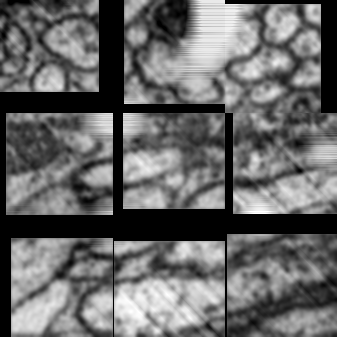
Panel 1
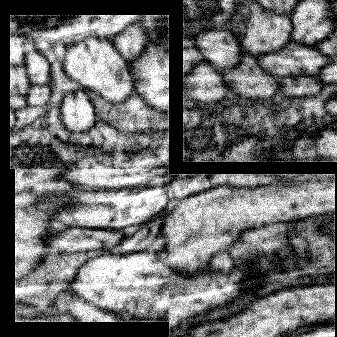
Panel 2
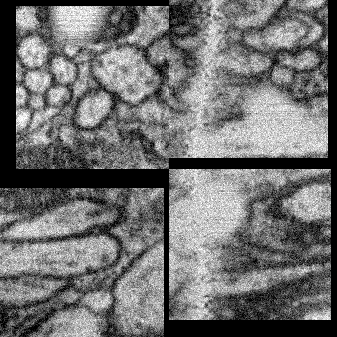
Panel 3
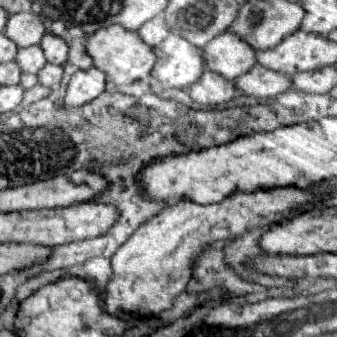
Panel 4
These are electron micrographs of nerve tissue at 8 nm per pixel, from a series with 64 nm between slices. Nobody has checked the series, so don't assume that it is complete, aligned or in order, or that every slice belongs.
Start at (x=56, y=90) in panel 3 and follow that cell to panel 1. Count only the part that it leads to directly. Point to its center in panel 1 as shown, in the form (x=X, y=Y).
(x=14, y=65)

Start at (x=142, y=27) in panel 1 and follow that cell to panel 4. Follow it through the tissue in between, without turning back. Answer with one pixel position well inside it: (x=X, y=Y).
(x=154, y=32)

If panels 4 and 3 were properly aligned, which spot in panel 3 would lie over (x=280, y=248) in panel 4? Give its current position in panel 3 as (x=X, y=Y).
(x=274, y=218)

